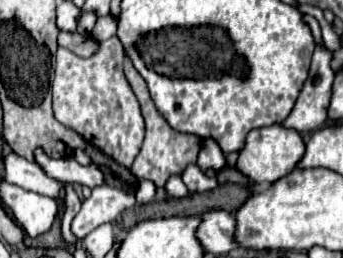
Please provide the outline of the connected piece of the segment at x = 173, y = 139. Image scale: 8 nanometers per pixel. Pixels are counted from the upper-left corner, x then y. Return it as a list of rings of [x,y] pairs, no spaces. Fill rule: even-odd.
[[[125,55],[125,61],[123,61],[123,71],[125,71],[125,79],[127,83],[131,85],[139,105],[141,105],[141,113],[143,113],[143,119],[145,119],[145,125],[147,125],[147,135],[145,135],[145,141],[143,141],[143,147],[131,167],[131,171],[139,177],[139,179],[149,179],[153,181],[157,187],[163,187],[165,181],[171,177],[171,175],[181,175],[185,171],[187,165],[193,165],[197,163],[197,155],[199,155],[199,149],[201,149],[201,137],[197,135],[187,135],[187,133],[179,133],[175,129],[169,127],[169,123],[161,117],[161,113],[157,111],[155,103],[151,101],[151,97],[147,95],[147,85],[143,81],[143,77],[137,73],[137,69],[133,67],[131,59]]]

